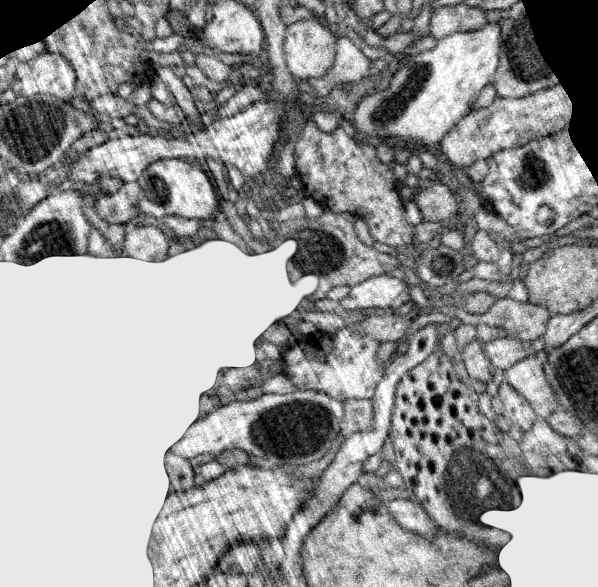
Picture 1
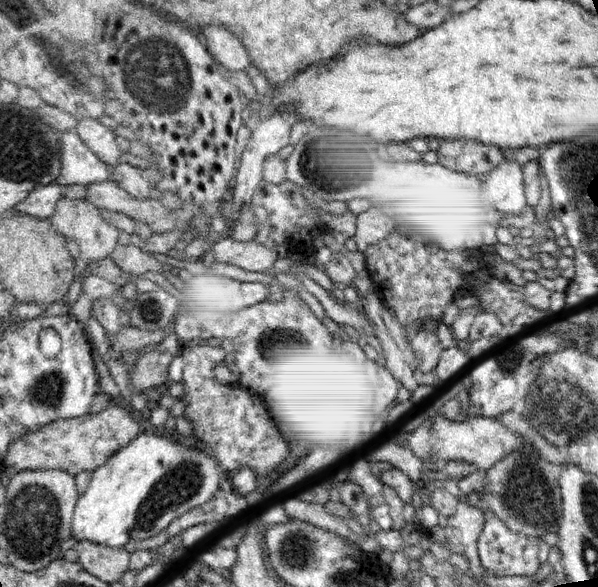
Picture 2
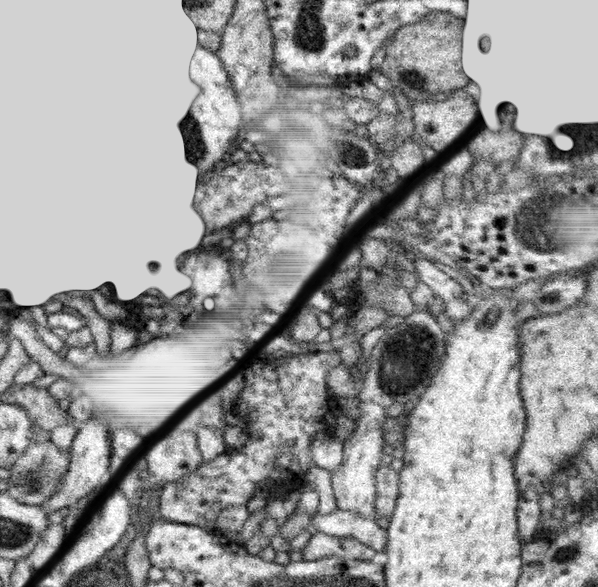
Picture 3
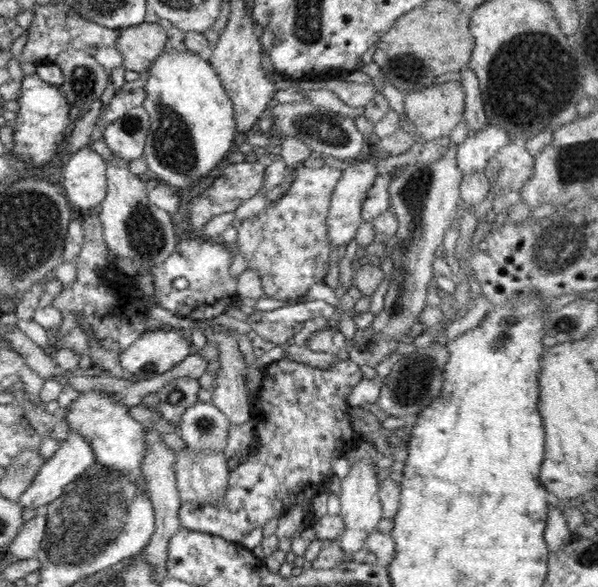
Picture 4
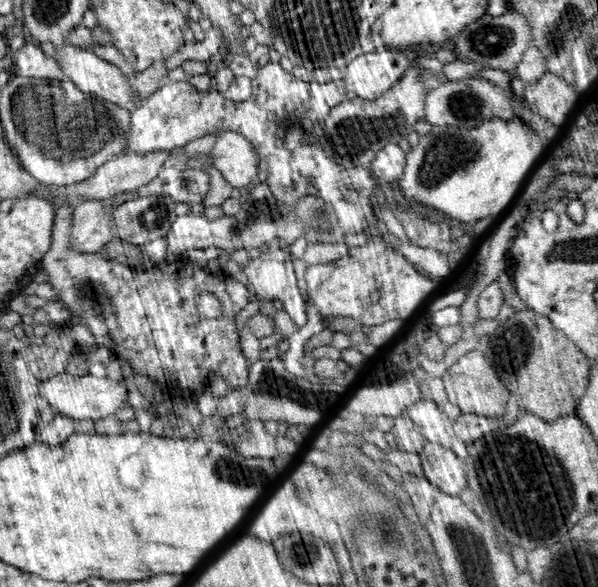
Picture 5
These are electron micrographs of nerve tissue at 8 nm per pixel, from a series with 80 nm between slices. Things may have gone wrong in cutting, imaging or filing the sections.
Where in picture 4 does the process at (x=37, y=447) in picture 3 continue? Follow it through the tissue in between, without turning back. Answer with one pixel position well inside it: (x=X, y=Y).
(x=20, y=477)

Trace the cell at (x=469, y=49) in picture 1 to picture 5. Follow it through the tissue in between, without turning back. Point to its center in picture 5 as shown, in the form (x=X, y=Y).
(x=462, y=175)

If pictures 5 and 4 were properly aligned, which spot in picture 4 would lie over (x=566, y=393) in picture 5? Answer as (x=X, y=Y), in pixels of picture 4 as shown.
(x=454, y=23)

